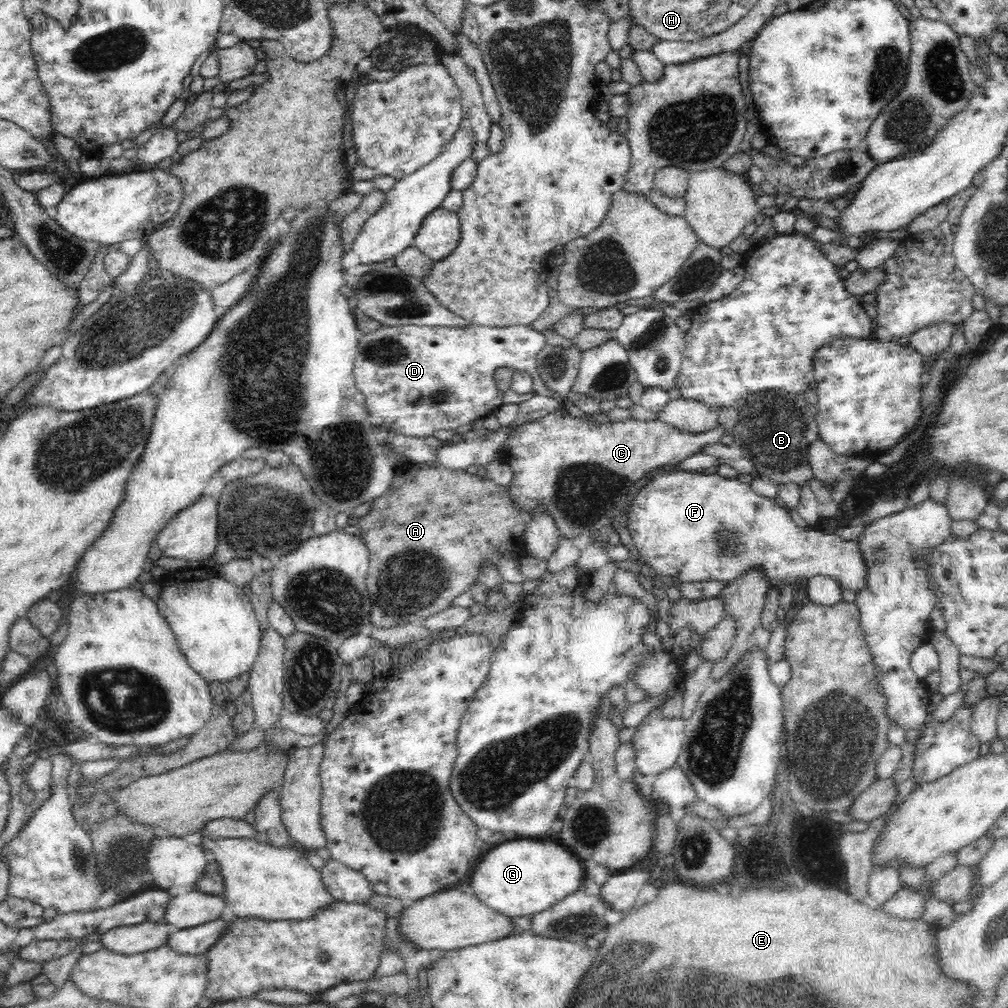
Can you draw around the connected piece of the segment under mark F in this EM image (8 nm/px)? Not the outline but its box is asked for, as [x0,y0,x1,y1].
[628,470,868,593]

